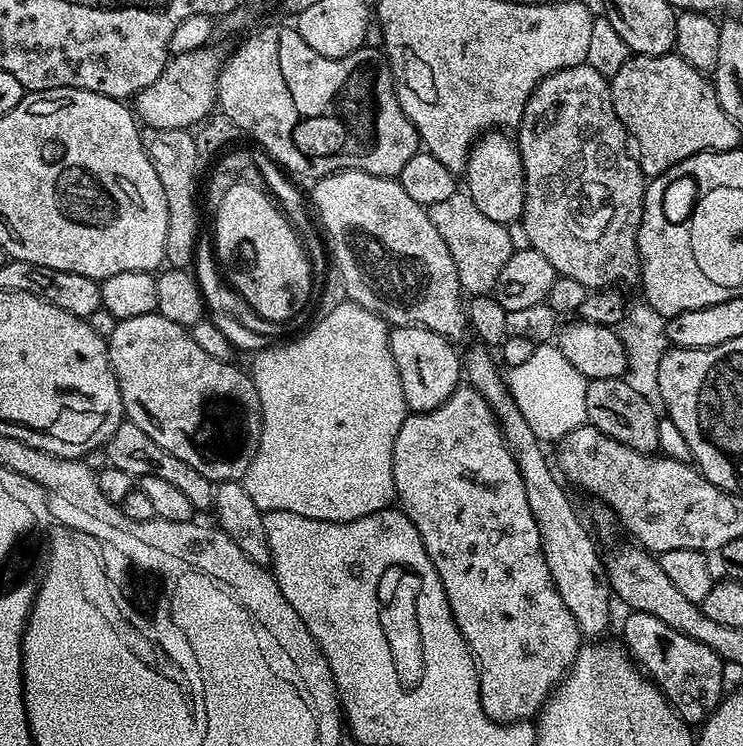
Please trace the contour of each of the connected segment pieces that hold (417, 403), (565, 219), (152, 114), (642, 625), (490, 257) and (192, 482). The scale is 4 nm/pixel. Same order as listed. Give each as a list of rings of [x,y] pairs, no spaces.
[[[396,326],[391,329],[390,343],[404,401],[413,413],[438,407],[456,391],[462,380],[462,356],[452,349],[453,341],[447,336],[439,336],[423,326]]]
[[[582,63],[578,66],[570,66],[569,68],[563,68],[561,72],[551,72],[550,75],[544,77],[540,82],[540,86],[535,88],[530,98],[526,102],[524,107],[524,117],[520,119],[518,125],[518,147],[520,150],[520,157],[524,163],[524,214],[522,217],[522,225],[524,224],[524,232],[528,235],[527,243],[531,246],[535,252],[542,254],[546,258],[546,262],[550,262],[550,266],[554,266],[554,270],[557,274],[562,276],[569,276],[574,278],[578,282],[582,282],[585,288],[589,290],[603,290],[609,286],[619,285],[619,280],[633,280],[635,281],[640,275],[640,249],[636,247],[636,238],[640,234],[640,220],[644,217],[644,190],[646,187],[646,177],[643,172],[640,171],[640,165],[637,157],[630,151],[630,137],[628,132],[624,128],[624,123],[618,118],[618,114],[614,110],[614,102],[612,101],[612,90],[610,87],[609,77],[604,76],[598,70],[594,70],[588,63]]]
[[[203,46],[195,48],[193,52],[175,53],[171,57],[173,60],[157,71],[156,80],[141,89],[135,97],[134,108],[147,127],[191,129],[213,111],[218,100],[218,81],[226,56],[212,47]]]
[[[629,611],[627,615],[622,644],[628,655],[647,673],[652,683],[662,689],[665,698],[689,725],[696,726],[707,720],[708,713],[715,710],[726,688],[725,661],[710,646],[672,629],[658,617],[638,611]]]
[[[457,194],[446,198],[446,202],[434,202],[426,212],[429,224],[432,224],[442,236],[442,242],[450,250],[450,258],[458,270],[461,289],[468,294],[488,294],[495,289],[496,279],[512,257],[514,245],[507,227],[491,218],[486,218],[478,206],[466,194]]]
[[[127,418],[120,421],[120,425],[107,440],[106,450],[108,450],[107,463],[111,467],[126,470],[126,474],[130,474],[134,478],[141,476],[166,478],[166,482],[178,486],[178,490],[182,490],[182,494],[186,494],[186,498],[190,498],[190,502],[197,510],[211,509],[213,481],[198,474],[198,470],[194,470],[194,466],[182,462],[182,458],[174,458],[174,454],[170,454],[170,450],[162,450],[162,446],[158,446],[158,442],[154,442],[154,438],[150,438],[150,434],[146,434],[146,430],[142,430],[142,426],[138,426],[134,421]]]

